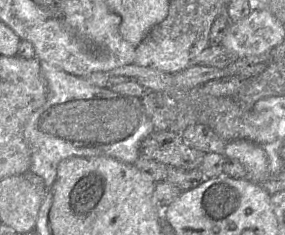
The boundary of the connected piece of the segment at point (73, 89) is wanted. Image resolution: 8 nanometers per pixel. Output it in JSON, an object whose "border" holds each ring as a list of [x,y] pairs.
{"border":[[[45,61],[39,62],[48,93],[46,102],[32,113],[25,126],[25,139],[32,154],[29,171],[41,176],[48,190],[56,179],[58,164],[67,158],[111,157],[134,164],[140,156],[142,140],[154,132],[141,99],[115,93]]]}

